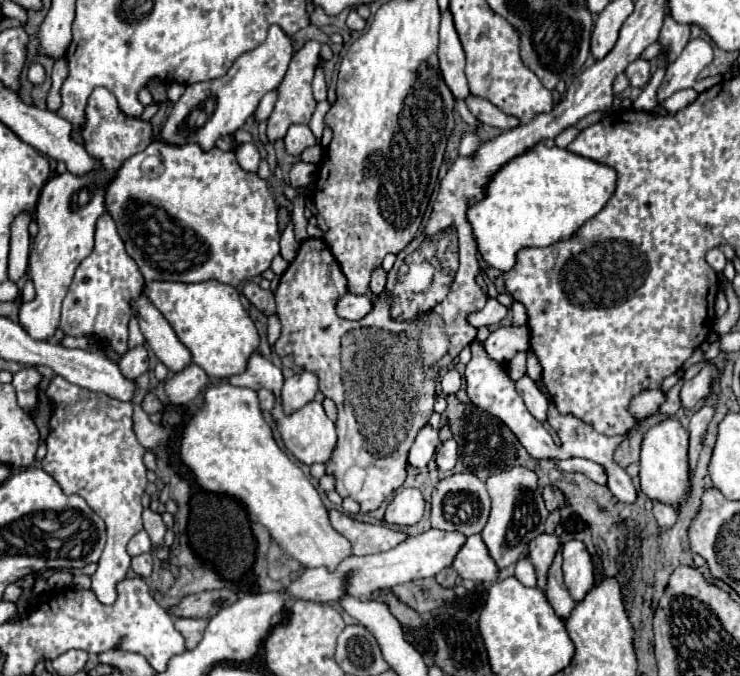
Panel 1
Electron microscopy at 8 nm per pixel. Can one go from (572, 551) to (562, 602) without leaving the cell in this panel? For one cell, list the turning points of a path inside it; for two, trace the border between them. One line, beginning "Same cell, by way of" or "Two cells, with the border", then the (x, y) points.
Two cells, with the border (563, 549), (562, 571), (564, 583), (571, 598), (576, 603)

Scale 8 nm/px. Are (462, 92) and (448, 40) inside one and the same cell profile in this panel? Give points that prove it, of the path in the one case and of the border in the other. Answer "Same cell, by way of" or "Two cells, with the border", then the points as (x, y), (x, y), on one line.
Same cell, by way of (458, 66)

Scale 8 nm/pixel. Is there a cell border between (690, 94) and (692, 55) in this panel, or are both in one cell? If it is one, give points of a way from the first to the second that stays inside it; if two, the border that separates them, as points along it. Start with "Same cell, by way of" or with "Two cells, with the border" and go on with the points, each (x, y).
Two cells, with the border (660, 106), (663, 104), (665, 100), (667, 100), (667, 98), (673, 96), (675, 92), (679, 92), (679, 90), (686, 90), (687, 88), (693, 88)

